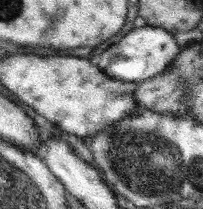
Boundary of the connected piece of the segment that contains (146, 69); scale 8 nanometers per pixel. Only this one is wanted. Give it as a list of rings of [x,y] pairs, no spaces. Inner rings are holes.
[[[146,24],[143,27],[132,29],[124,35],[120,42],[110,46],[100,56],[97,68],[105,72],[110,78],[140,83],[164,72],[166,65],[176,58],[179,51],[180,46],[176,44],[171,32],[162,27],[153,27]]]

